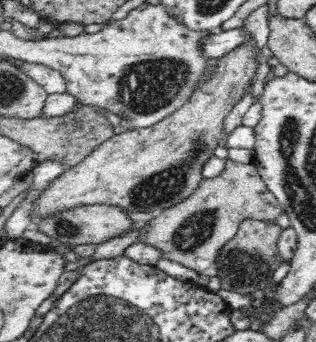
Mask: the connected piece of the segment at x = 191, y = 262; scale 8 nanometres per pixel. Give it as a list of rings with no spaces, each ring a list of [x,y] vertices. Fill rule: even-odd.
[[[227,160],[226,165],[219,177],[205,178],[188,199],[157,213],[149,222],[144,242],[161,250],[165,259],[209,277],[218,275],[218,255],[237,235],[242,221],[256,219],[275,224],[284,209],[261,179],[255,163]]]

